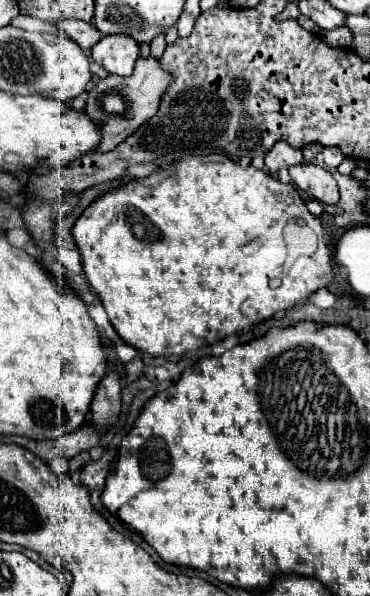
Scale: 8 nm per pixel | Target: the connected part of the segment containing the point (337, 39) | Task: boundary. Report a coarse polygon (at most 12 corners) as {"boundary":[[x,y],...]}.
{"boundary":[[347,28],[325,30],[323,38],[329,46],[351,46]]}

